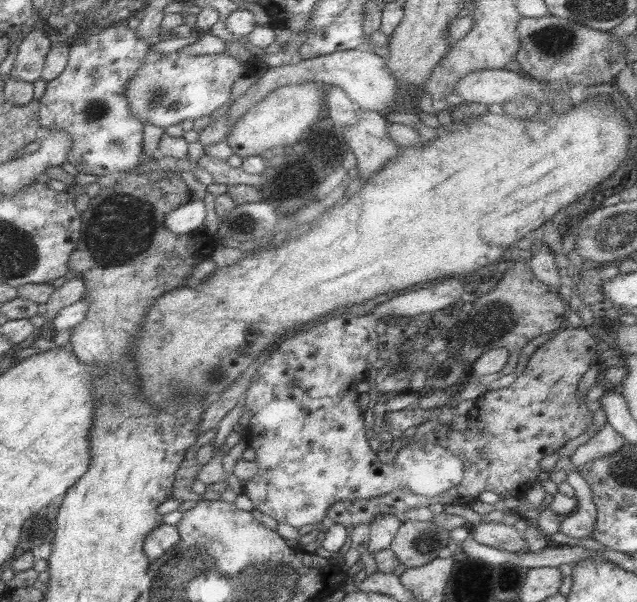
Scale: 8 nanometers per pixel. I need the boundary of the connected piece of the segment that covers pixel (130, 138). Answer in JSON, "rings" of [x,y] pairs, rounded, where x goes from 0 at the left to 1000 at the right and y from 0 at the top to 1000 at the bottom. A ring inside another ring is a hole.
{"rings":[[[199,38],[170,43],[157,56],[138,61],[138,66],[126,65],[115,70],[110,75],[108,100],[100,118],[75,136],[69,159],[61,166],[63,208],[66,214],[105,218],[115,231],[107,267],[124,287],[152,292],[181,286],[190,289],[231,267],[231,259],[223,249],[226,204],[203,186],[198,148],[220,115],[237,76],[237,71],[220,66],[214,60],[214,48],[203,48]]]}

